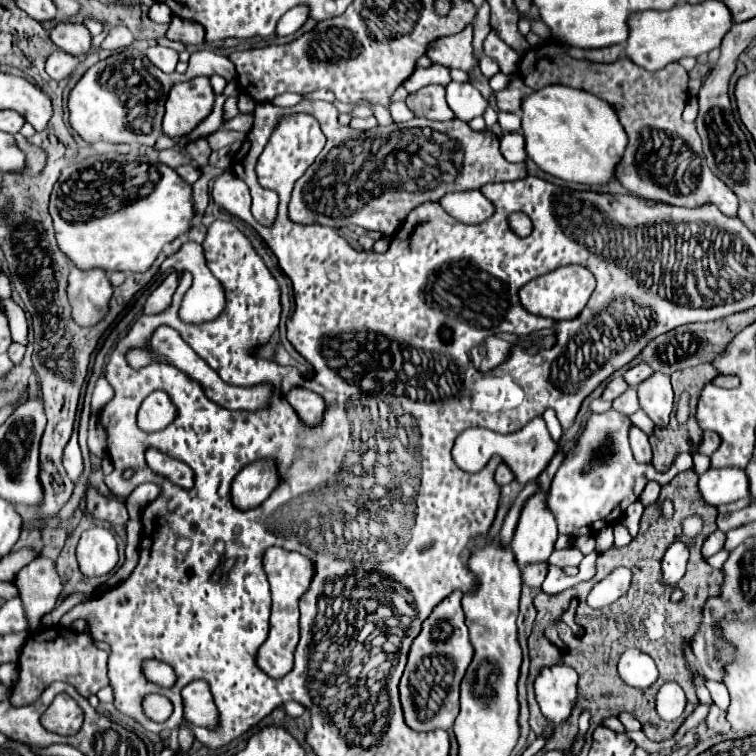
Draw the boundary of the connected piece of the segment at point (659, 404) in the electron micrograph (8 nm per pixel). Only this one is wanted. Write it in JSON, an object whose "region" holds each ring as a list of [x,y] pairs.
{"region":[[[654,373],[654,377],[648,377],[638,385],[638,399],[642,411],[654,421],[656,427],[666,427],[672,413],[672,385],[670,377],[662,373]]]}

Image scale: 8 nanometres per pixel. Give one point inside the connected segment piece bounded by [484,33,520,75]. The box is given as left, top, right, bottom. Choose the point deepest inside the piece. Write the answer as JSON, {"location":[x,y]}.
{"location":[507,60]}

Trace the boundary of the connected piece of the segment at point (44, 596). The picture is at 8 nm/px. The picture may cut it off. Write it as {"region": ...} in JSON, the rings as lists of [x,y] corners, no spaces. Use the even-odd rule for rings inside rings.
{"region":[[[46,557],[34,559],[20,569],[16,585],[20,589],[22,607],[28,619],[28,631],[38,631],[42,627],[40,619],[54,609],[62,593],[56,565]]]}

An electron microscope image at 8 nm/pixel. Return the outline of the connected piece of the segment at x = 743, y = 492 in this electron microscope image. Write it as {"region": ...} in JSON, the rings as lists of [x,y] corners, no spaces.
{"region":[[[724,467],[724,469],[708,469],[700,475],[698,481],[700,495],[708,505],[726,505],[734,503],[748,495],[748,477],[742,469]]]}

